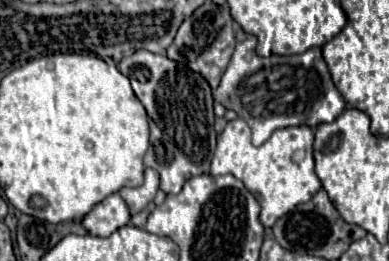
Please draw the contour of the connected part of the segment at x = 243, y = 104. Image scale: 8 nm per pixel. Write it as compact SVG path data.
M256 43L236 45L232 61L214 91L214 101L236 111L236 115L250 125L254 145L268 141L274 129L292 125L308 125L314 129L320 123L334 121L342 109L346 109L346 101L334 87L318 47L300 55L272 55L264 59L254 53L254 45Z

